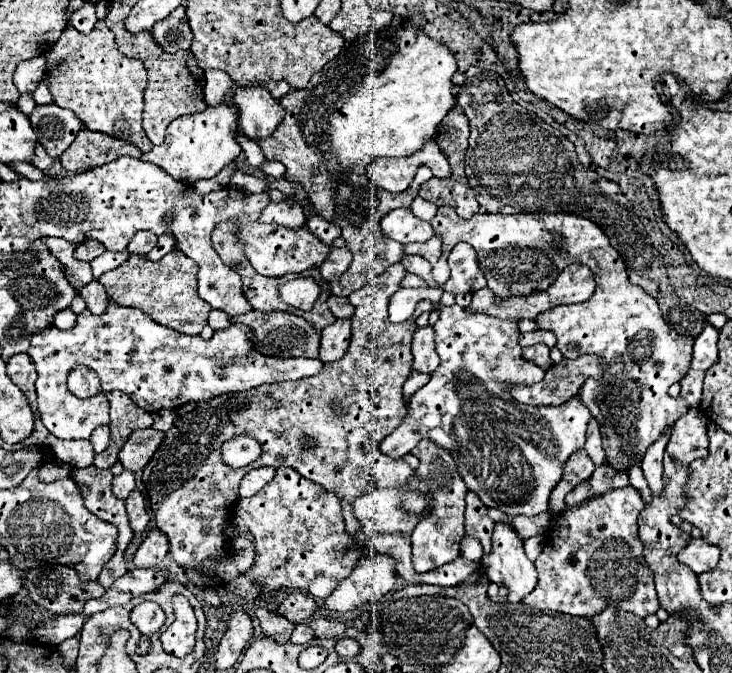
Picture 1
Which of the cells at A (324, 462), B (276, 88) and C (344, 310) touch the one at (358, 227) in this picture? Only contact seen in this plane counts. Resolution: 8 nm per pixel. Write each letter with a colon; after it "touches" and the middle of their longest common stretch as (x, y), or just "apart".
A: touches (373, 279)
B: touches (284, 95)
C: touches (339, 295)

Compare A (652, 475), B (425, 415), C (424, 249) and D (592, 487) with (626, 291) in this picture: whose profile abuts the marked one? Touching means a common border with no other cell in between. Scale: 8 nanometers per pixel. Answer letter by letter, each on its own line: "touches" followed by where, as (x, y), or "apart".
A: touches (653, 443)
B: touches (585, 405)
C: touches (440, 249)
D: touches (614, 469)

